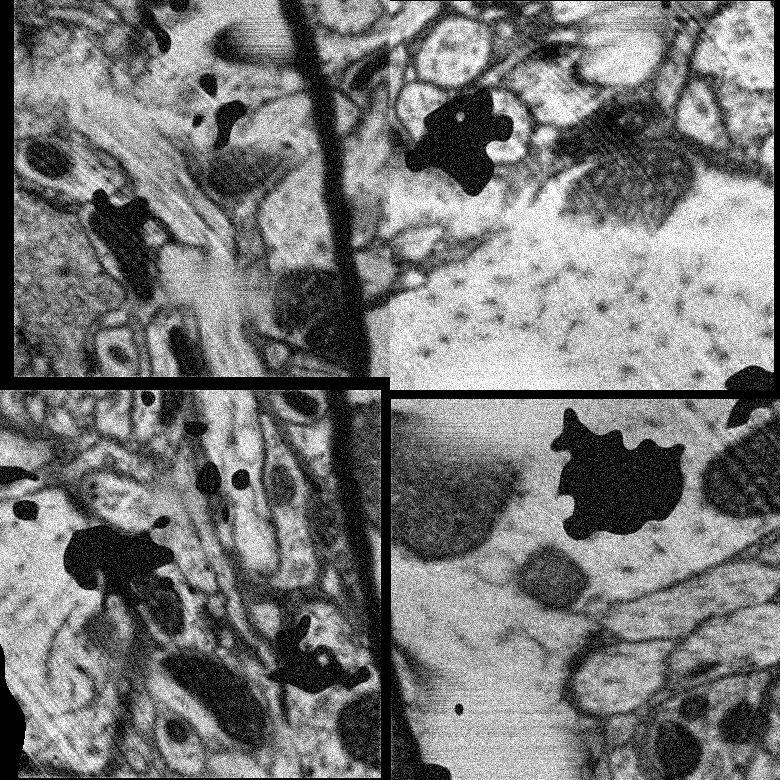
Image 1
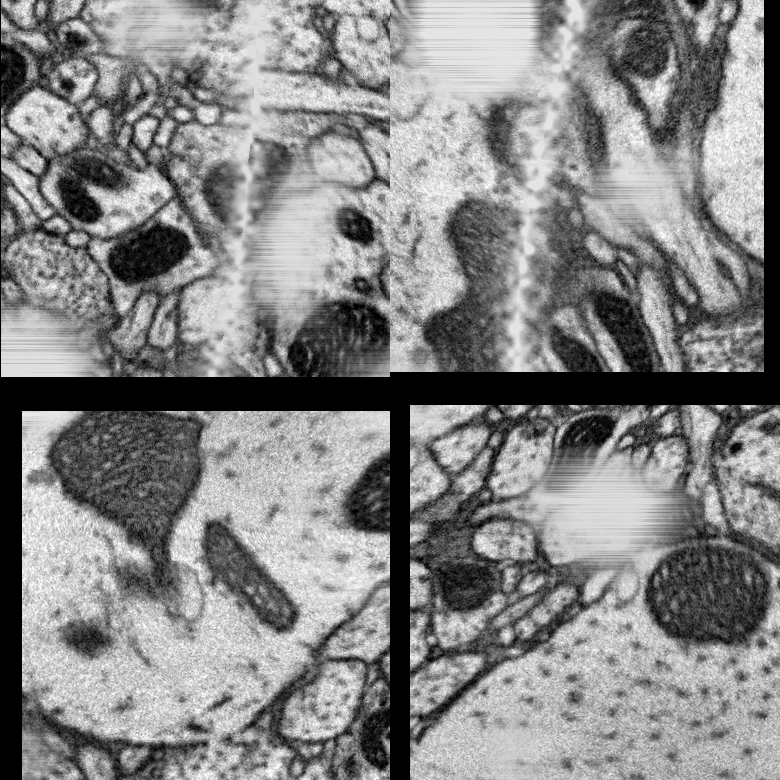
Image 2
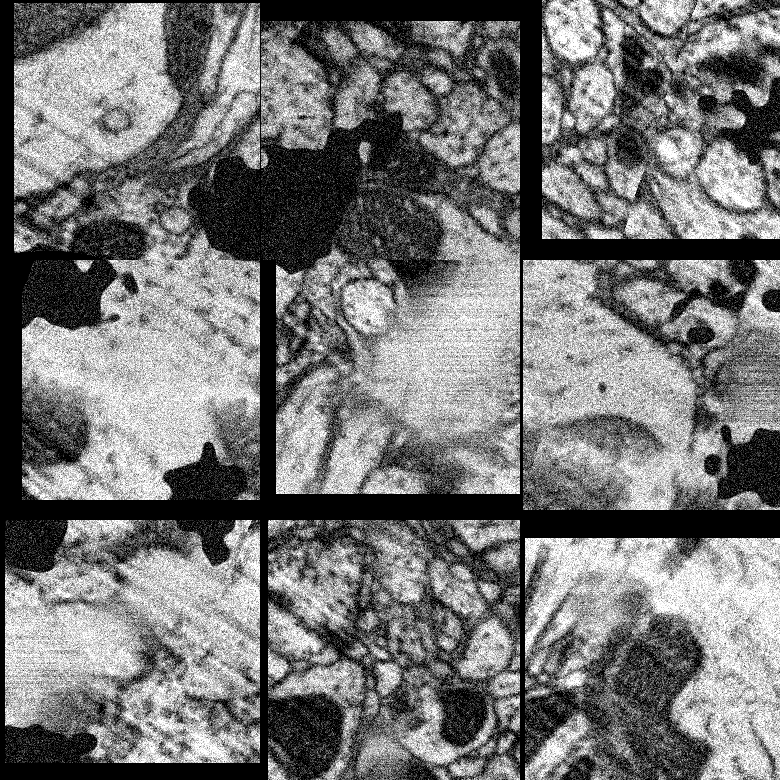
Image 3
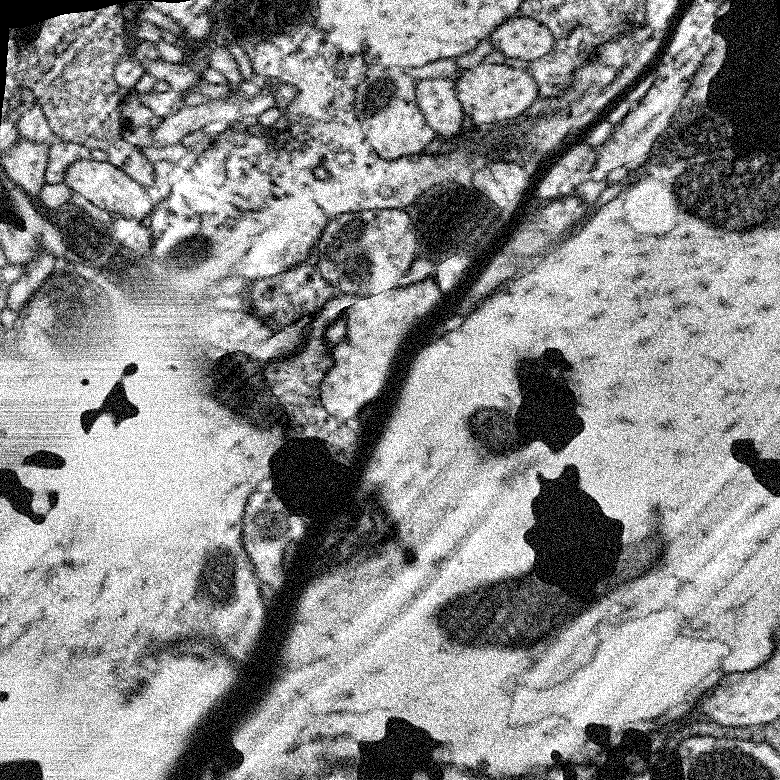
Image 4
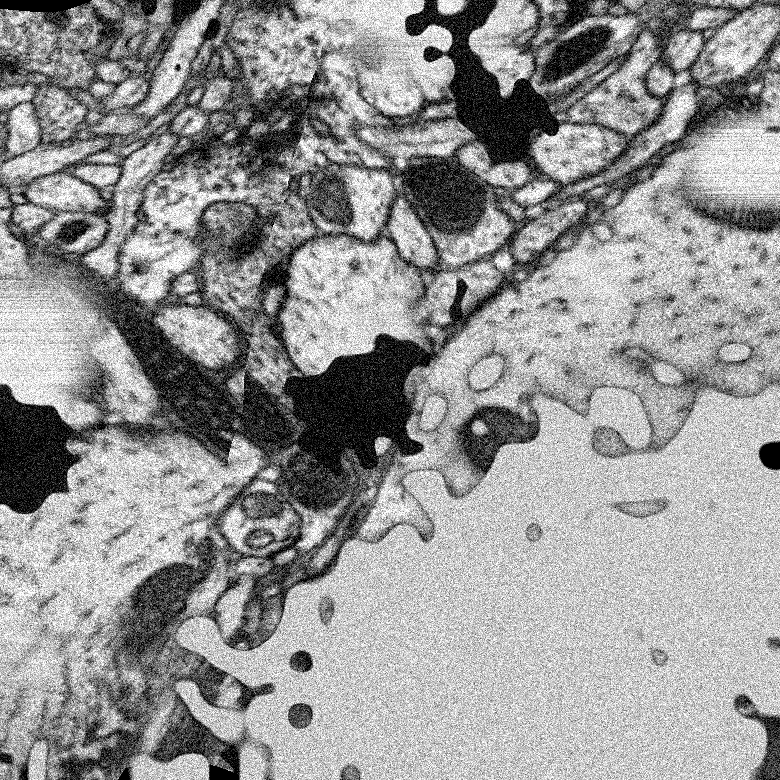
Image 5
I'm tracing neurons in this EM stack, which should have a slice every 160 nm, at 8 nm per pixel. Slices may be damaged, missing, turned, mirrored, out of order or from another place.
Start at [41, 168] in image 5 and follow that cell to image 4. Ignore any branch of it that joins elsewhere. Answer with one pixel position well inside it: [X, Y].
[26, 163]

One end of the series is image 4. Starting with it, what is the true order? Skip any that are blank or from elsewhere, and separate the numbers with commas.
4, 5, 2, 3, 1

